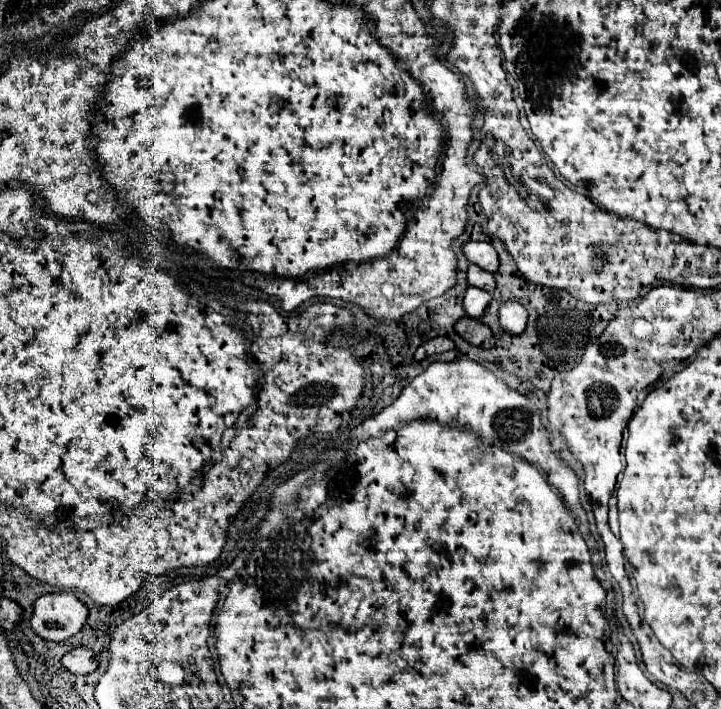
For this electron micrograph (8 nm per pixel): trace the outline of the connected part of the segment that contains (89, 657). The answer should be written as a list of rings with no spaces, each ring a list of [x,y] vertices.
[[[77,647],[69,653],[63,655],[61,659],[63,667],[69,669],[71,673],[75,675],[85,675],[85,673],[93,673],[97,669],[97,661],[95,661],[95,655],[93,651],[89,651],[87,647]]]

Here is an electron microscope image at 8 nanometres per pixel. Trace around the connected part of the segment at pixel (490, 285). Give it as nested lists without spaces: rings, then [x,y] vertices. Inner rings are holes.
[[[469,265],[467,281],[469,281],[469,285],[479,287],[479,289],[485,289],[489,293],[495,291],[495,277],[489,271],[485,271],[485,269],[477,267],[477,265]]]

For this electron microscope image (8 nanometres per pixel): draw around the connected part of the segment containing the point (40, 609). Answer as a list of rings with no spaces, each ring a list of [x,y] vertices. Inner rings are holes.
[[[71,591],[43,595],[35,601],[31,627],[47,641],[65,641],[87,623],[89,609]]]

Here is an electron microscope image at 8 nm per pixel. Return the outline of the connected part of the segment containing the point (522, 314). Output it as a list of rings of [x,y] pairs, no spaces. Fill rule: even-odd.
[[[507,301],[499,309],[499,321],[501,321],[503,329],[513,335],[519,335],[521,331],[525,331],[527,317],[529,317],[529,313],[519,301]]]

